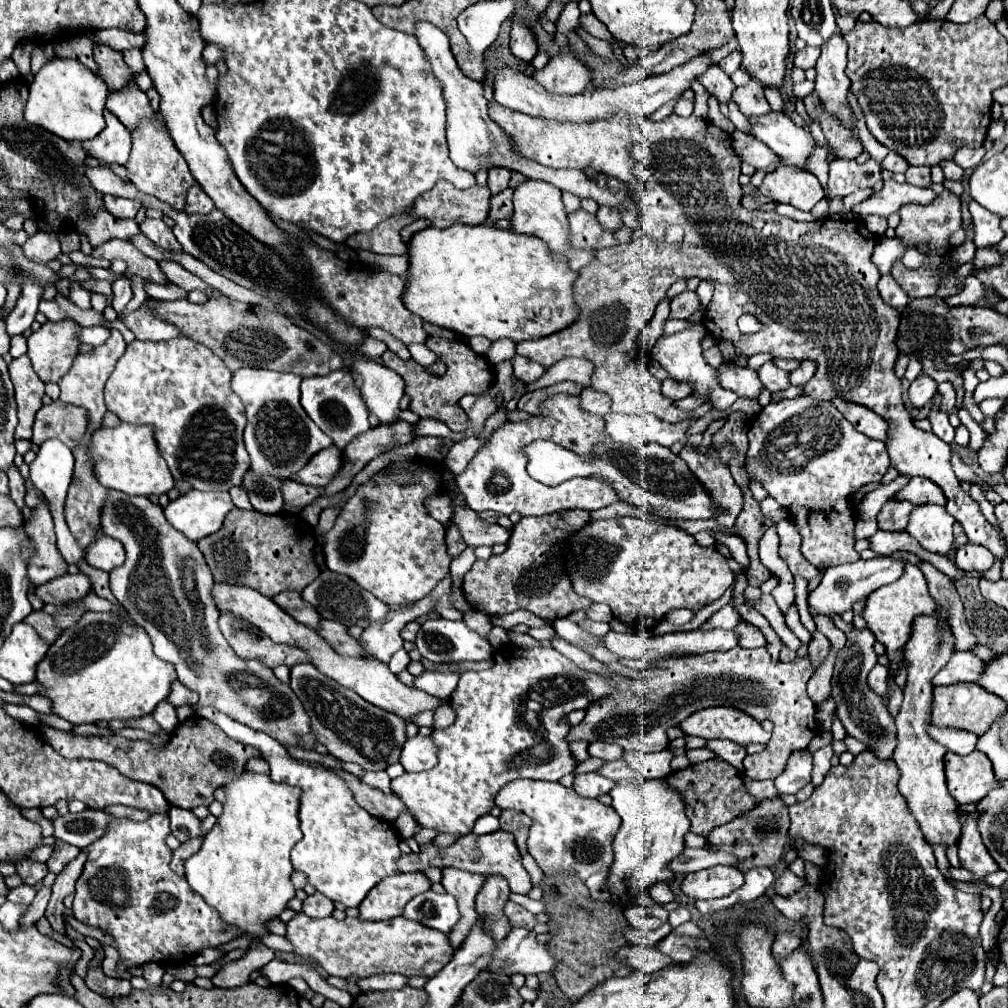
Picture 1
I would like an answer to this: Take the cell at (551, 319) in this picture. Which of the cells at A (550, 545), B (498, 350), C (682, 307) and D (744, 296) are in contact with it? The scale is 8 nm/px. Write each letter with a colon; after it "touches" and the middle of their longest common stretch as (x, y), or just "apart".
A: apart
B: touches (506, 338)
C: apart
D: touches (566, 326)

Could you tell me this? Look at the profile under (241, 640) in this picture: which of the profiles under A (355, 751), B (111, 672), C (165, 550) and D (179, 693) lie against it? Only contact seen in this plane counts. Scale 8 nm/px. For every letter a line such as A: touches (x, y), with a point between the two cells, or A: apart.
A: touches (299, 663)
B: apart
C: touches (235, 651)
D: apart

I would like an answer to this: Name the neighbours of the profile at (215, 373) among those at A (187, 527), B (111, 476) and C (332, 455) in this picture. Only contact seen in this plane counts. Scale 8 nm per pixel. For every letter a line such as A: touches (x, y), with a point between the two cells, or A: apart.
A: touches (210, 490)
B: touches (155, 444)
C: apart

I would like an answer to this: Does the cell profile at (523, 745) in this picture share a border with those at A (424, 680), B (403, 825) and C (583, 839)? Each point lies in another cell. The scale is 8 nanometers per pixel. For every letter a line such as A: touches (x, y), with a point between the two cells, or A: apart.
A: touches (455, 687)
B: touches (413, 818)
C: touches (522, 779)

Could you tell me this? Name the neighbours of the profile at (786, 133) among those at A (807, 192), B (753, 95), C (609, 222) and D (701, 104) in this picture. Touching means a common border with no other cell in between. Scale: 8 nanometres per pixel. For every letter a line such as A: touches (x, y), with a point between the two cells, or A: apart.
A: touches (794, 167)
B: touches (760, 116)
C: apart
D: apart

